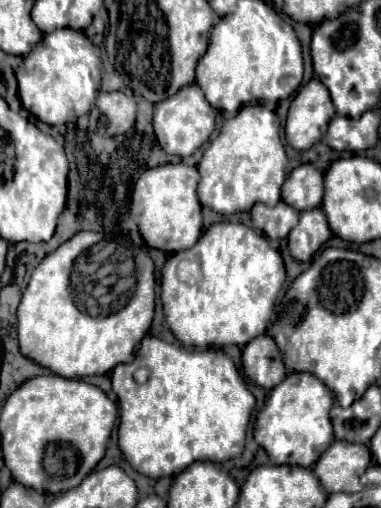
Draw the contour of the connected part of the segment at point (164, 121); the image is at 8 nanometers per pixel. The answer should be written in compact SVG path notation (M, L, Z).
M192 83L180 89L176 97L170 97L168 101L160 101L160 105L154 105L154 133L160 147L166 153L186 157L186 155L192 155L198 147L202 147L204 141L208 141L210 133L216 127L214 117L216 113L206 101L202 89L196 83Z

